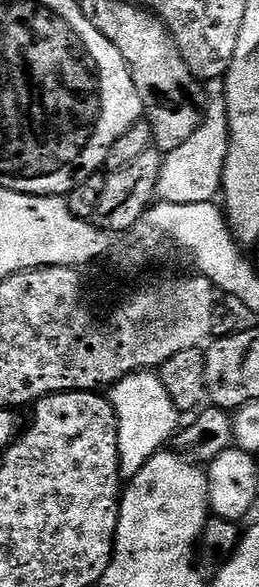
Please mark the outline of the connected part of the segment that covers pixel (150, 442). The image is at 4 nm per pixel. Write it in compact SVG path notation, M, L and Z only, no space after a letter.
M153 371L134 372L131 376L126 376L119 380L117 384L109 389L108 399L110 405L114 408L114 413L118 419L118 445L120 446L120 474L123 481L129 480L136 474L140 474L140 470L144 470L151 458L157 452L163 451L173 441L180 427L180 413L174 405L172 398L165 389L164 382L158 374Z

